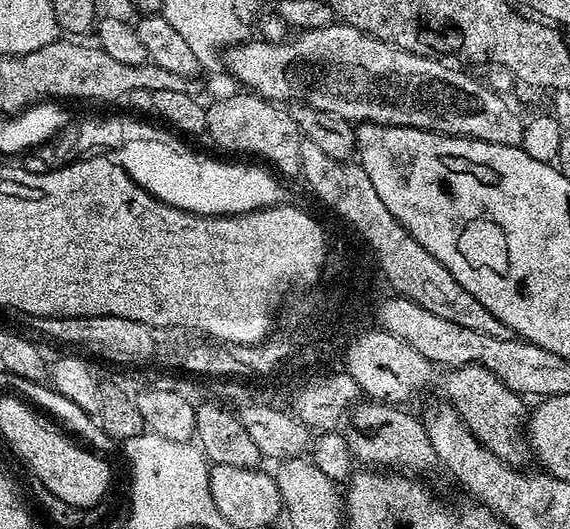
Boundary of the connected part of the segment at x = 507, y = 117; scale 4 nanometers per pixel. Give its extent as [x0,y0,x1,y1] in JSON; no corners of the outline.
[222,22,525,148]

